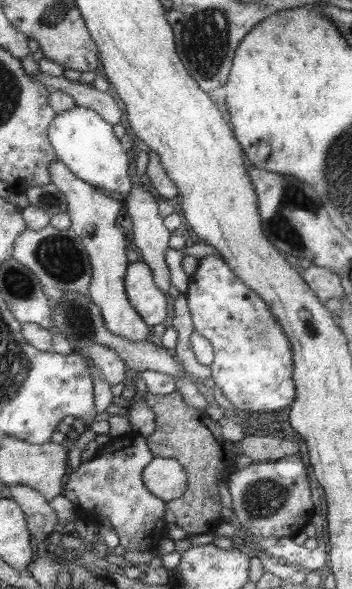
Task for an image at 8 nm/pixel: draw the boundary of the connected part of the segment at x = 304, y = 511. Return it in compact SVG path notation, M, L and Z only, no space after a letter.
M296 455L284 456L276 461L251 462L250 465L240 470L229 473L227 479L228 492L232 498L232 512L236 515L241 528L245 530L245 538L291 538L305 530L306 522L312 514L310 490L306 482L306 468L296 458Z

